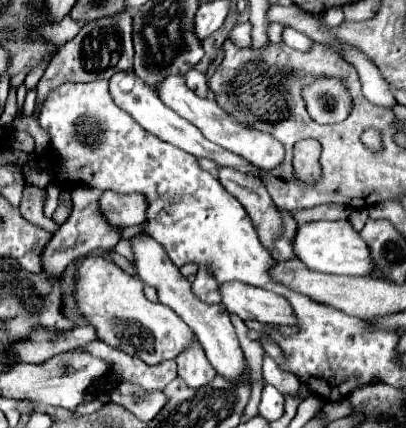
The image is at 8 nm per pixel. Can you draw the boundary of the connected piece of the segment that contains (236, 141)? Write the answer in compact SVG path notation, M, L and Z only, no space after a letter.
M170 76L166 78L160 88L158 88L158 96L160 100L172 108L178 116L182 116L184 120L188 120L190 124L194 124L210 142L250 160L250 164L262 168L262 170L274 170L282 164L284 160L284 146L282 142L278 142L274 136L266 134L266 132L260 132L256 128L250 128L248 124L242 124L238 122L232 114L228 114L226 110L222 110L216 100L212 98L200 98L196 96L186 84L184 84L184 76Z

